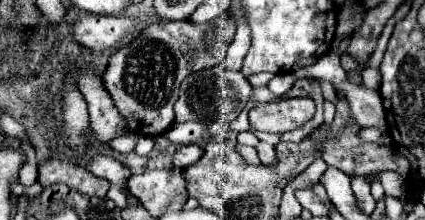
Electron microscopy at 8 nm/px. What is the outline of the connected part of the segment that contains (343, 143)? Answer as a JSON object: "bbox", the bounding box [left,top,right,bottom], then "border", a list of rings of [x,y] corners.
{"bbox":[321,92,408,178],"border":[[[338,92],[338,102],[335,104],[336,113],[333,122],[328,127],[332,128],[330,138],[321,146],[321,156],[328,166],[334,166],[350,176],[365,176],[382,170],[392,170],[398,172],[402,178],[408,176],[408,160],[404,160],[404,156],[396,154],[396,150],[392,150],[390,146],[378,146],[378,144],[366,144],[358,138],[358,126],[352,124],[350,118],[350,110],[348,104],[342,96],[342,92]]]}

